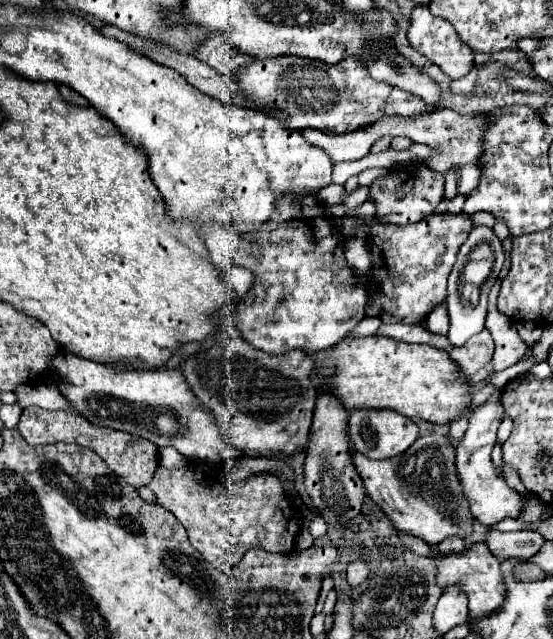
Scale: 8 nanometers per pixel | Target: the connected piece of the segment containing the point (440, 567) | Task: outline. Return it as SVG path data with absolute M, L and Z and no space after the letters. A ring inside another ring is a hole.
M484 542L472 544L468 546L464 552L440 552L438 546L432 546L432 562L436 564L436 582L442 590L446 590L448 586L460 586L464 590L464 594L470 600L469 618L472 620L480 618L482 614L492 614L504 600L504 584L502 584L502 574L500 574L500 564L496 560L496 556L488 550L488 546Z

